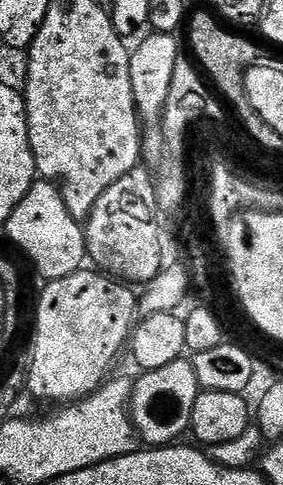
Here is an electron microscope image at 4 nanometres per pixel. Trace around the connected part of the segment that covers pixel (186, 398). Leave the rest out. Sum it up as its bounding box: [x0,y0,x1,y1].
[131,358,201,446]

